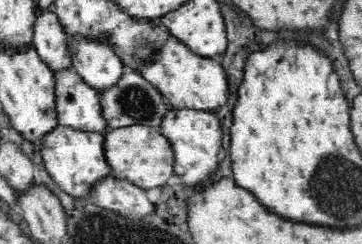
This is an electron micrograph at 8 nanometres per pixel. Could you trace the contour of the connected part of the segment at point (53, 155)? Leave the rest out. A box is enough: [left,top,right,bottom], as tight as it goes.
[37,122,111,197]

